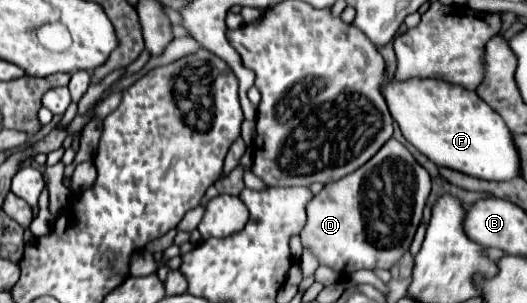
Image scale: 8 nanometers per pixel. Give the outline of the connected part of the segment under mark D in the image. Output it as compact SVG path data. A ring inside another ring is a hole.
M391 138L357 172L351 172L351 176L343 176L343 180L329 182L319 194L311 198L311 202L307 204L307 224L301 230L301 240L319 258L321 264L339 270L343 276L361 268L389 270L405 254L405 250L409 250L413 234L421 222L429 192L429 172L411 156L411 152L401 142Z

